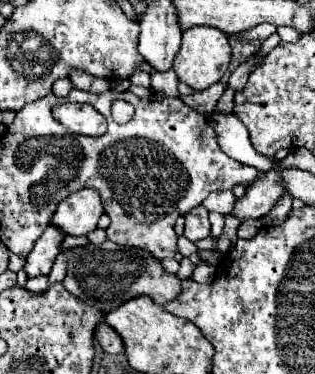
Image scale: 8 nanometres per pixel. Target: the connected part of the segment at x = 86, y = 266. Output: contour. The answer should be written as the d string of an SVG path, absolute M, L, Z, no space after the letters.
M109 240L101 246L87 244L69 250L67 276L63 282L71 294L99 308L103 314L121 306L125 300L141 294L151 296L153 300L157 300L157 304L167 304L173 298L177 298L181 292L179 276L165 272L165 268L155 256L151 256L149 252L141 252L137 248L125 248L113 244Z

